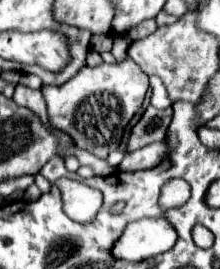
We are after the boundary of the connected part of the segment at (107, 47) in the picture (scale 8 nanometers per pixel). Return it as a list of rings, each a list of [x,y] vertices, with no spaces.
[[[109,34],[93,35],[90,41],[90,48],[101,54],[111,51],[112,44],[112,38]]]

